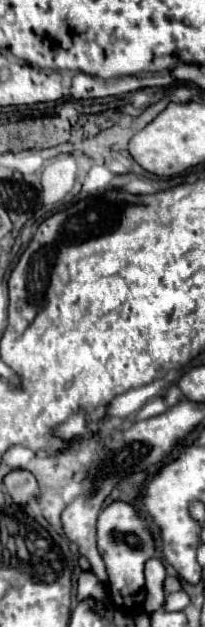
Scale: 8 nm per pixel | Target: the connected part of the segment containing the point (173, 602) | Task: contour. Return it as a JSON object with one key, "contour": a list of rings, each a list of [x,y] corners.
{"contour":[[[173,592],[173,594],[167,594],[167,600],[165,600],[165,610],[183,610],[185,606],[189,604],[189,594],[187,592]]]}

